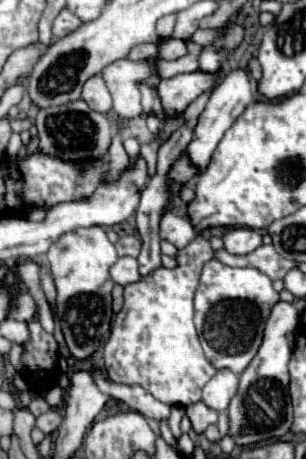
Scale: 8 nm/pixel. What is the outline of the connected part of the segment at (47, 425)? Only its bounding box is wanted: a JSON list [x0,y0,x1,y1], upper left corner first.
[37,409,63,433]

